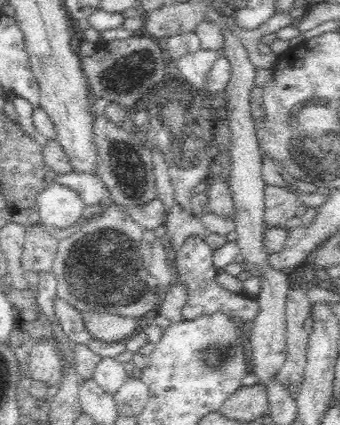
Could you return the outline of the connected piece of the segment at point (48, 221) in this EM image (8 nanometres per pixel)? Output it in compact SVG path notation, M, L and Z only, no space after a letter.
M52 183L37 198L37 211L39 214L39 222L45 225L46 229L53 227L54 229L67 229L81 222L81 215L85 214L87 207L83 204L83 200L79 198L79 194L71 190L69 187Z

